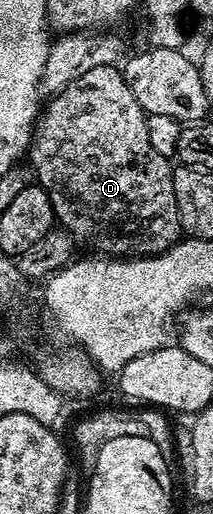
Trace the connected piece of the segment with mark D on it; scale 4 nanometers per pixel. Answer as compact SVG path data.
M117 64L105 65L104 67L92 67L92 71L84 71L84 75L80 75L80 79L76 79L72 83L68 83L68 87L64 87L58 93L53 94L49 98L50 101L45 102L44 108L41 110L40 116L35 120L34 127L32 130L32 136L30 139L30 148L28 150L28 161L30 157L29 168L32 170L34 168L34 173L36 176L37 184L41 185L42 190L48 195L48 199L52 203L54 208L54 216L56 218L57 224L61 226L63 230L70 234L75 242L80 246L87 245L90 251L93 251L98 255L109 255L111 257L152 257L155 253L162 253L165 249L170 249L173 245L177 245L180 238L183 236L182 224L180 223L180 215L178 214L178 208L176 207L176 191L174 190L174 169L172 168L171 158L160 155L160 151L155 151L152 148L152 142L148 140L148 123L146 122L147 113L142 110L140 103L136 103L136 95L132 95L130 90L130 85L126 81L125 72Z

